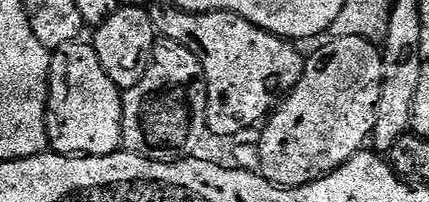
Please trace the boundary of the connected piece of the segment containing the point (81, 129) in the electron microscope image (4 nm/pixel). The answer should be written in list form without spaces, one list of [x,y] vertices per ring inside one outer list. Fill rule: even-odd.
[[[90,41],[61,44],[51,55],[47,81],[47,140],[56,154],[100,158],[114,154],[123,140],[123,95],[105,76]]]

